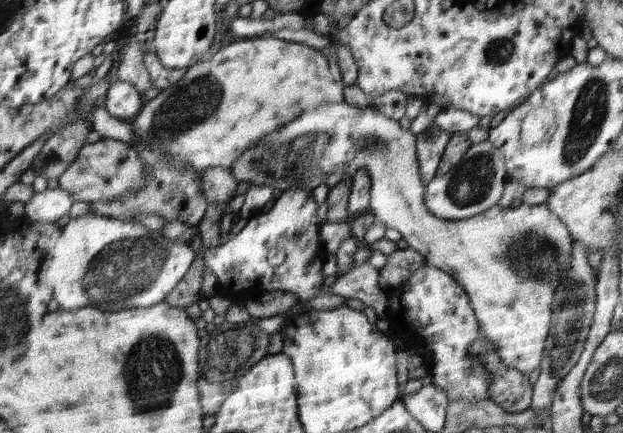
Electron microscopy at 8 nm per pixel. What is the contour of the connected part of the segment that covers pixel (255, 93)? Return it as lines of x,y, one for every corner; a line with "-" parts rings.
274,35
258,38
244,38
222,47
214,52
210,60
200,61
188,68
180,81
163,89
154,98
145,101
142,109
131,119
134,123
134,135
140,159
146,163
150,175
148,186
142,190
128,190
112,201
91,201
90,213
97,216
116,217
130,220
136,215
156,213
168,222
182,222
197,226
208,202
202,192
202,173
212,167
228,167
242,156
242,153
262,141
264,135
278,131
286,123
294,121
300,113
320,103
344,103
344,86
335,82
330,74
328,60
320,49
299,42
278,39

